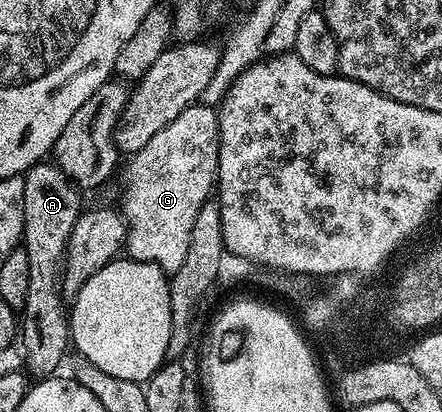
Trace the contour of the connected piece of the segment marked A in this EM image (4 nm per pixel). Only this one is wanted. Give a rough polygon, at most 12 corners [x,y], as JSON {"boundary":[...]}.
{"boundary":[[54,162],[23,173],[24,363],[70,352],[62,273],[82,192]]}

